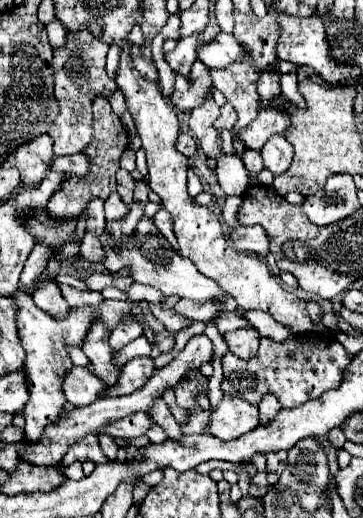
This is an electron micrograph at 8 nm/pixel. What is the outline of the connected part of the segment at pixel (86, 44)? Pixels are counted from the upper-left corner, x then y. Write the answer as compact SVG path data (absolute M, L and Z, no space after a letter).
M78 32L76 36L68 34L66 44L54 48L54 62L52 62L52 68L56 68L54 96L58 100L60 114L54 120L52 128L48 130L48 136L54 142L56 156L82 152L84 146L92 140L92 102L98 94L110 98L110 94L116 90L114 80L106 76L106 54L108 44L96 40L90 32Z

